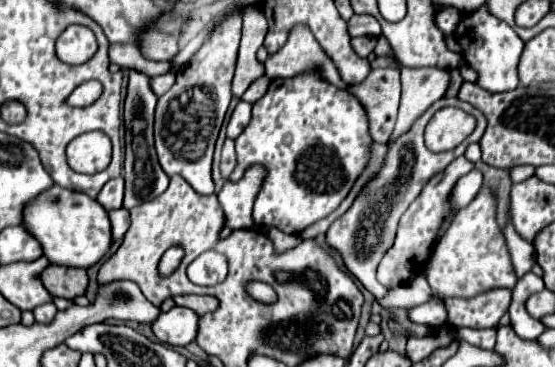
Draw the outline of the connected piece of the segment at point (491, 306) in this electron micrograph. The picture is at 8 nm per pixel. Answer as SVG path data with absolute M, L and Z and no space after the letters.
M510 289L486 291L484 295L476 295L470 299L444 299L448 309L448 323L452 327L498 327L500 317L508 311L510 305Z

